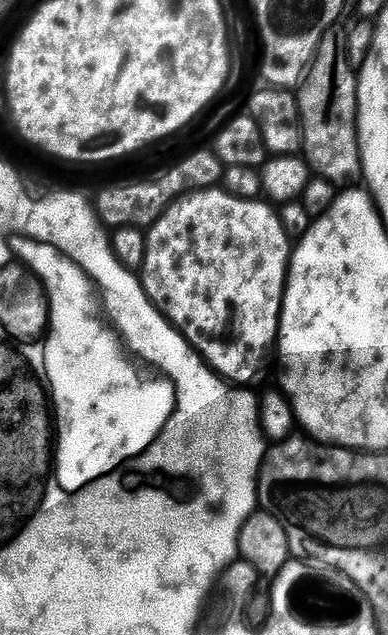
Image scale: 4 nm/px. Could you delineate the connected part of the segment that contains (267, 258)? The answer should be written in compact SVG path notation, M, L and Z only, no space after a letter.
M213 187L207 188L204 192L191 192L190 195L175 200L167 208L165 214L156 223L150 225L145 237L146 257L140 269L140 279L147 298L223 380L235 386L250 386L250 383L261 374L262 367L266 364L266 355L269 352L271 355L278 339L278 328L282 324L282 296L286 293L286 275L290 272L292 240L284 230L281 215L269 203L263 202L261 199L241 200L231 196L225 190Z

